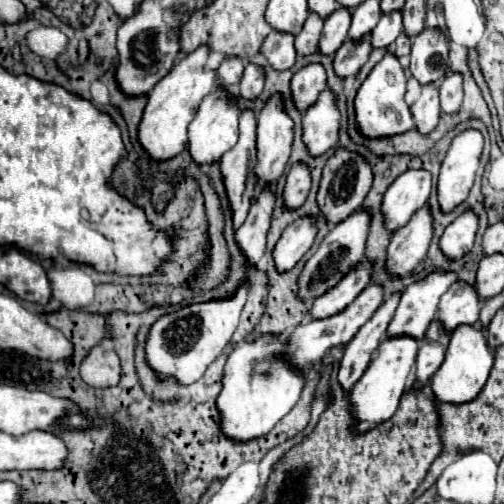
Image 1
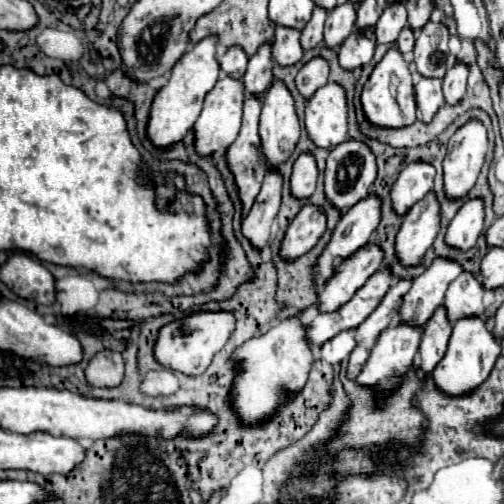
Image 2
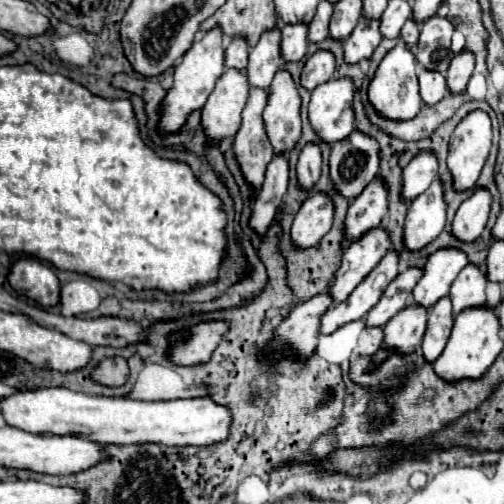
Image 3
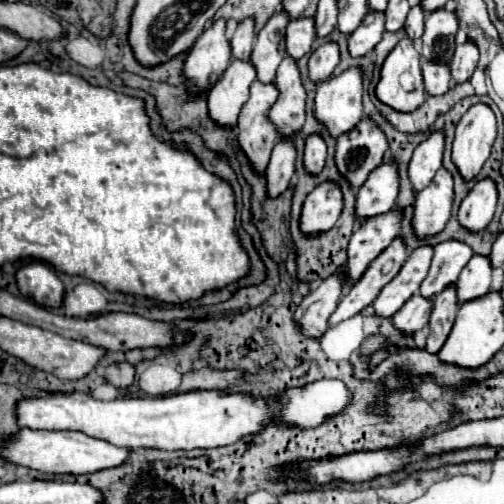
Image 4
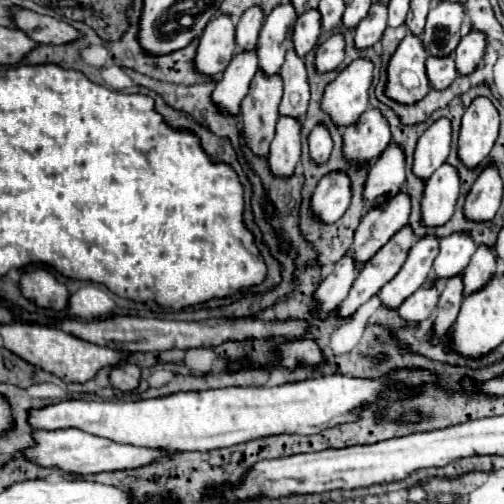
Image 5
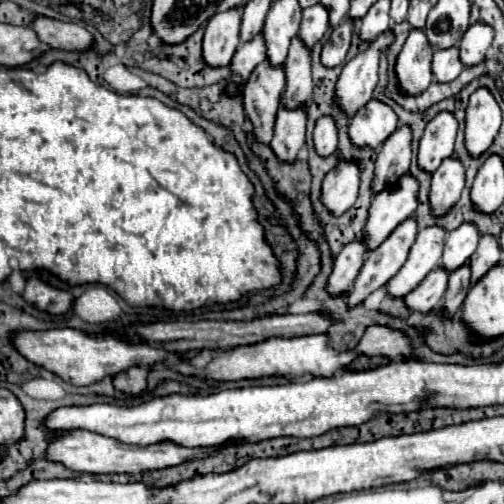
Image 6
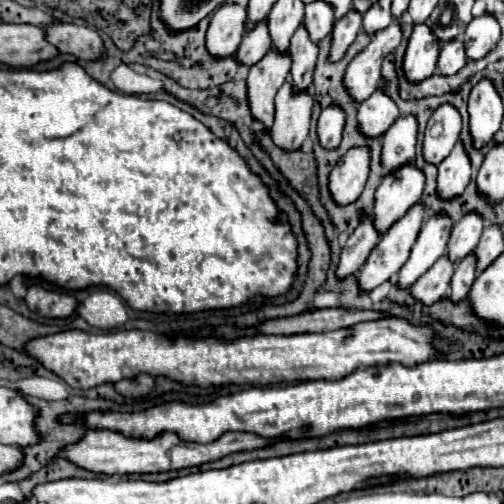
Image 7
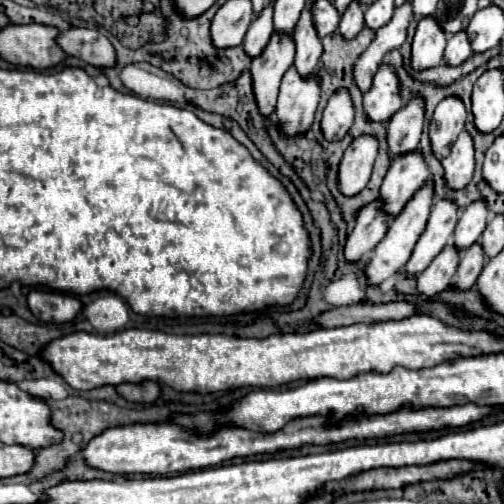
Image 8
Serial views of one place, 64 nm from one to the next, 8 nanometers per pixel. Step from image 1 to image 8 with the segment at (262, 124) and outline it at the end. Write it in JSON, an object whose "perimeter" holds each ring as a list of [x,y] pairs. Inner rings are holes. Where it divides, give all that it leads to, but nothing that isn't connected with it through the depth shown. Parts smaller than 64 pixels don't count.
{"perimeter":[[[308,2],[308,6],[304,8],[304,12],[294,28],[294,40],[296,40],[294,64],[296,64],[296,68],[300,68],[300,72],[316,72],[318,60],[322,54],[322,40],[314,28],[310,6],[312,6],[312,2]]]}

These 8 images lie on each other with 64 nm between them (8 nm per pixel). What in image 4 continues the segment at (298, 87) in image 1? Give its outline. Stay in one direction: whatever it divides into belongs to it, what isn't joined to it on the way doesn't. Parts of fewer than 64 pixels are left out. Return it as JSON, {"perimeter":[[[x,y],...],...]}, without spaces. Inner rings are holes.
{"perimeter":[[[326,42],[322,44],[312,56],[310,56],[310,62],[308,62],[308,68],[310,68],[310,78],[314,82],[322,82],[322,80],[328,80],[334,72],[334,68],[338,66],[340,62],[340,48],[336,42]]]}

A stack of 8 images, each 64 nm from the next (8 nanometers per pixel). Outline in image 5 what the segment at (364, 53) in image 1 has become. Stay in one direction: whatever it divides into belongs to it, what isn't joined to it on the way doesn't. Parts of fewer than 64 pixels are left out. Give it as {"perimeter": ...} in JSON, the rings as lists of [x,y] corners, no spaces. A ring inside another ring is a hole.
{"perimeter":[[[374,2],[368,16],[356,26],[354,30],[354,42],[356,42],[356,48],[368,48],[368,46],[374,46],[384,30],[386,30],[386,4],[380,4],[380,2]]]}

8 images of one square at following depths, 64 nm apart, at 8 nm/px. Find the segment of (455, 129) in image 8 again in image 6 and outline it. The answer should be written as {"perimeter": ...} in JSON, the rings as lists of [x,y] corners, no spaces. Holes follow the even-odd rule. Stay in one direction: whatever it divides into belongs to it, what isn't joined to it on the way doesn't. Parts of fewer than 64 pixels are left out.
{"perimeter":[[[438,112],[424,130],[418,148],[418,164],[420,168],[434,172],[440,162],[454,152],[454,140],[458,132],[458,120],[452,112]]]}

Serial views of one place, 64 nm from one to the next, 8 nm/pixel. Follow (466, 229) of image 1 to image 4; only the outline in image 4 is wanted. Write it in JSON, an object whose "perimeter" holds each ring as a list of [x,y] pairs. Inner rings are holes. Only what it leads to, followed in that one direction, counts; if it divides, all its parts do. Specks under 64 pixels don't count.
{"perimeter":[[[492,178],[478,180],[468,196],[462,200],[458,220],[464,228],[486,228],[496,212],[498,188]]]}

